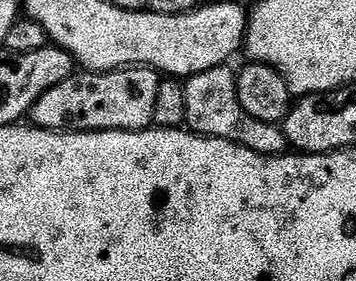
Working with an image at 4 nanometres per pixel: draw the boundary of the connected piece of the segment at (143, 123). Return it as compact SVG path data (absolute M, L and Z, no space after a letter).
M147 68L109 70L106 74L73 72L62 84L50 88L30 111L30 118L41 130L99 132L101 130L147 130L154 120L161 75Z

